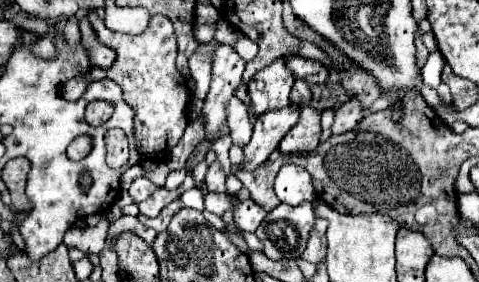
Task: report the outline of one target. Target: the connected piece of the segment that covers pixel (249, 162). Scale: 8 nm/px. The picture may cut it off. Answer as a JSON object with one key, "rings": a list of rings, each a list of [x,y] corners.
{"rings":[[[286,106],[258,116],[258,120],[254,122],[252,140],[244,146],[244,162],[240,164],[240,170],[254,172],[262,162],[266,162],[266,158],[278,148],[278,142],[296,122],[296,106]]]}

